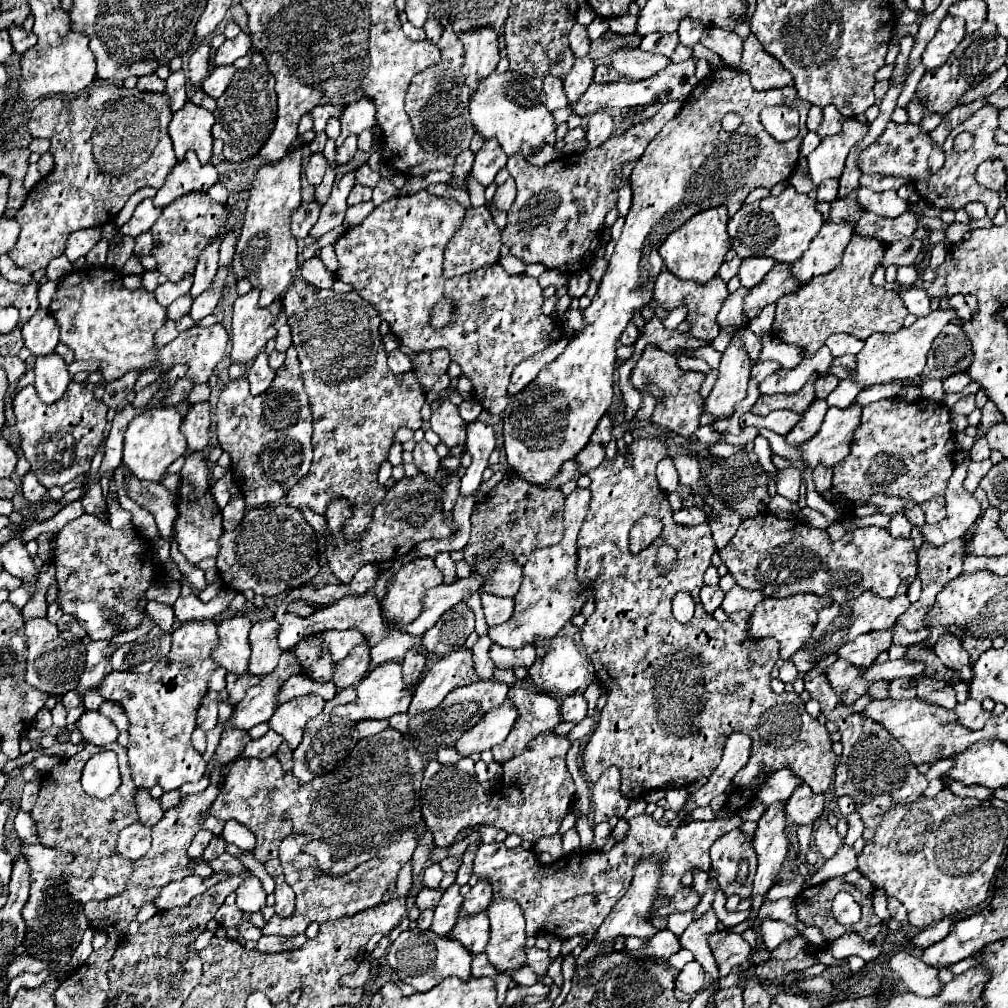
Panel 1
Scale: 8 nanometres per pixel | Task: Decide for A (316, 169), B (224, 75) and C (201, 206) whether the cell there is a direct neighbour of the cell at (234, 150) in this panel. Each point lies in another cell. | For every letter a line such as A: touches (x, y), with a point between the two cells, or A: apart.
A: apart
B: touches (227, 86)
C: apart

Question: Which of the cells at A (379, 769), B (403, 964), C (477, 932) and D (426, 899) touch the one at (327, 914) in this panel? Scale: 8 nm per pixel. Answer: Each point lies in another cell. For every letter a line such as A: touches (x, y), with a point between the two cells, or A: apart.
A: touches (283, 872)
B: apart
C: apart
D: apart

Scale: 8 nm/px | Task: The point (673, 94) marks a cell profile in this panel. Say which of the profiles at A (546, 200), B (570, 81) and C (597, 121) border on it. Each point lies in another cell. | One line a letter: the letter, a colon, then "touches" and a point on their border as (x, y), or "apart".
A: touches (673, 100)
B: touches (582, 93)
C: touches (599, 110)

